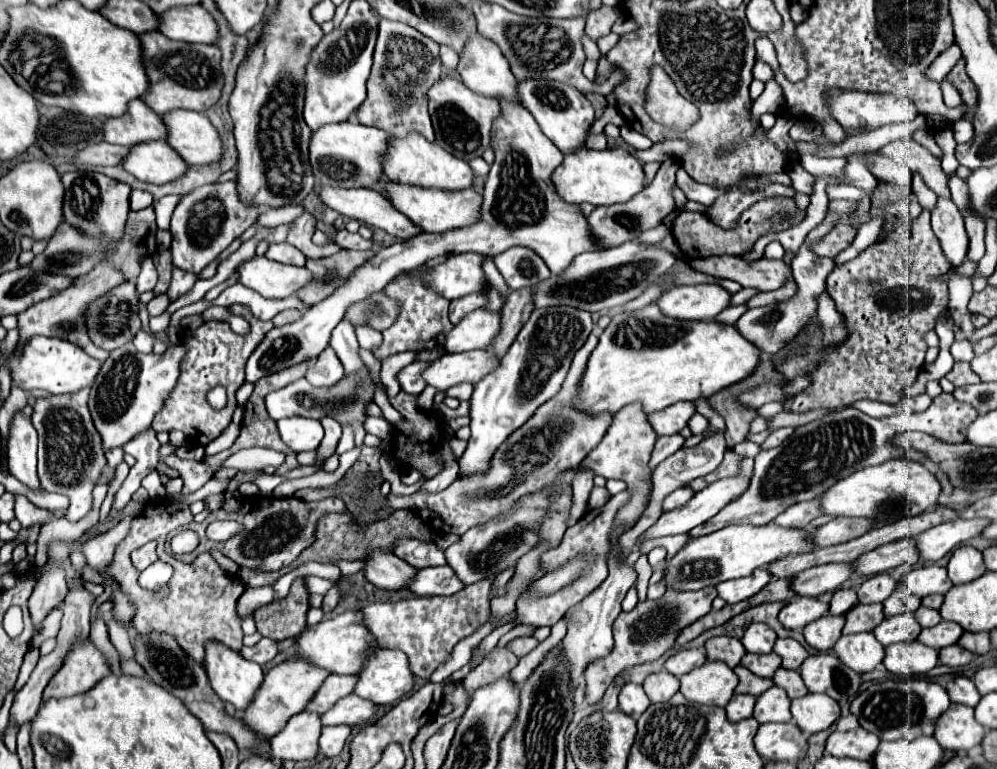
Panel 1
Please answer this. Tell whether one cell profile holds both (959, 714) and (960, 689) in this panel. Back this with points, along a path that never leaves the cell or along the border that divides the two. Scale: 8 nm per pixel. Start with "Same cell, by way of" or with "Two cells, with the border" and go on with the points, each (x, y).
Two cells, with the border (952, 703), (968, 705), (969, 707), (974, 708)

